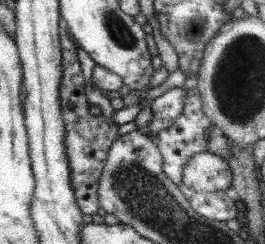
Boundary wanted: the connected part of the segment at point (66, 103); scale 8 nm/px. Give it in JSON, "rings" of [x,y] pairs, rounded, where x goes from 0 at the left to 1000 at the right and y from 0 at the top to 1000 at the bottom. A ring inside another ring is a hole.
{"rings":[[[226,119],[234,197],[234,324],[223,418],[245,520],[245,619],[268,693],[268,766],[283,832],[313,881],[351,885],[374,861],[374,738],[396,693],[396,652],[426,582],[449,570],[449,533],[434,508],[408,504],[396,480],[358,480],[336,459],[340,422],[321,389],[325,328],[294,242],[294,189],[264,148],[257,119]]]}

